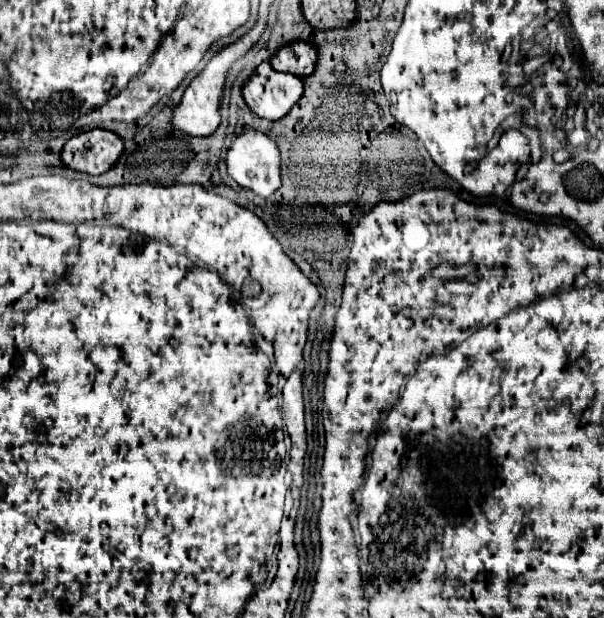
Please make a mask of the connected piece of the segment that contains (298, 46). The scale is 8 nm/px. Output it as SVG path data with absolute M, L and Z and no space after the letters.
M295 41L283 49L279 49L273 59L271 59L271 67L275 71L281 73L291 73L297 77L307 77L315 71L315 63L317 63L317 47L309 41Z

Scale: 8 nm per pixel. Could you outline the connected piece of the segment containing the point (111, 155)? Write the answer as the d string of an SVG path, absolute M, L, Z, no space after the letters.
M93 129L69 139L61 157L73 171L101 175L119 161L123 149L125 145L119 135L105 129Z

